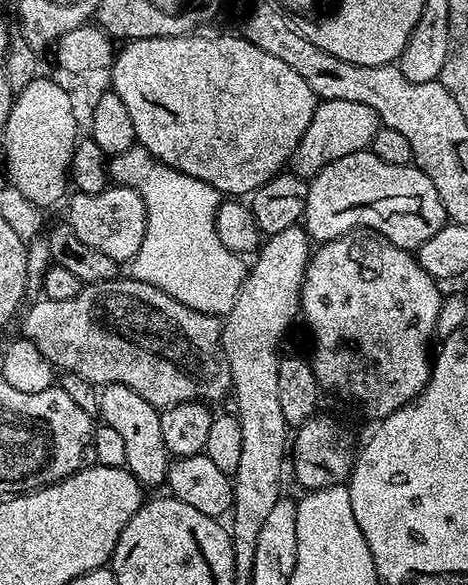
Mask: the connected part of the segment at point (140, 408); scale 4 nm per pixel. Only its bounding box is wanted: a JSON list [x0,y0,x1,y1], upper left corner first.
[98,383,171,488]

